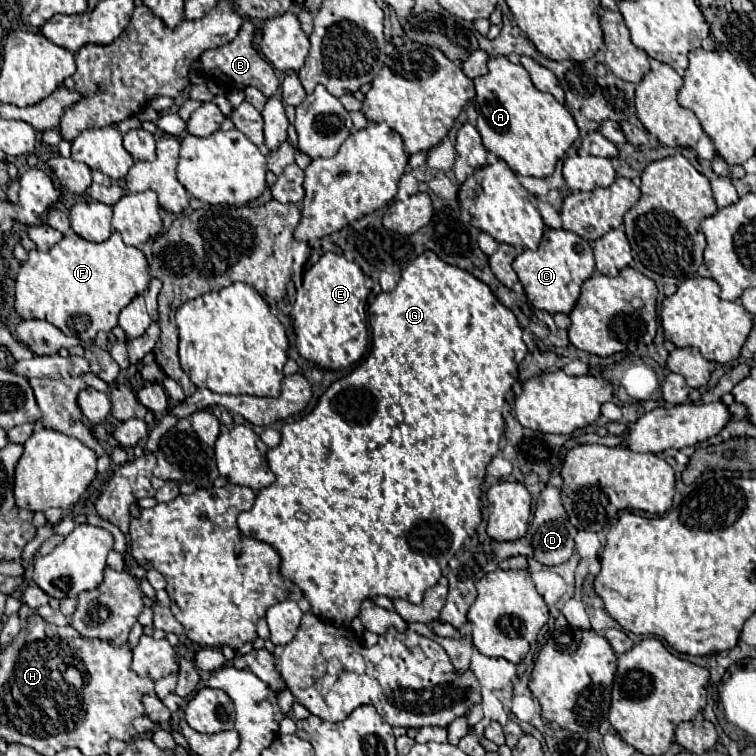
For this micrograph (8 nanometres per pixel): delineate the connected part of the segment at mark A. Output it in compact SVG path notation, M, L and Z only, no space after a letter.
M505 56L489 58L489 72L473 80L477 104L477 130L483 146L509 164L521 176L551 176L559 158L579 136L579 128L571 112L559 104L549 92L541 92L531 84L529 72L521 64L509 62Z

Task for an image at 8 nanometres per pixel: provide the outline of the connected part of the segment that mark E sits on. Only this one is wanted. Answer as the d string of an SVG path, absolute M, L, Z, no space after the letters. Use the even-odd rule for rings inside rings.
M325 252L317 264L292 276L296 300L291 313L299 354L321 368L347 368L359 362L367 348L367 298L363 270L335 252Z

